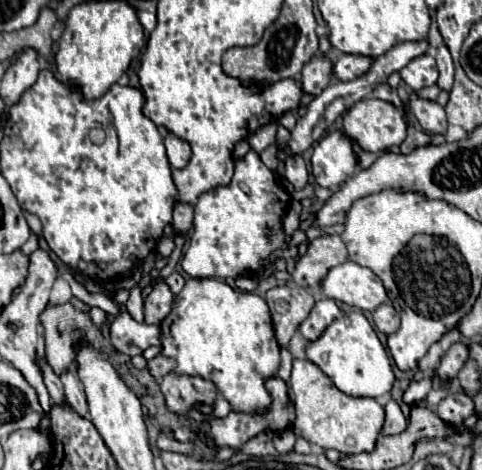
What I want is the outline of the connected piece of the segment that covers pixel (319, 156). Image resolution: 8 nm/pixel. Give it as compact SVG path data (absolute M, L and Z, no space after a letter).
M328 133L312 153L312 175L320 187L338 187L354 175L358 157L352 149L352 141L340 133Z

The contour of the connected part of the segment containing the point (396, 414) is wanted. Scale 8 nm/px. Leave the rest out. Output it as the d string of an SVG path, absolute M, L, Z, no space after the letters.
M388 401L384 411L386 411L386 419L384 419L384 425L382 425L382 433L384 435L398 435L398 433L402 433L408 423L406 423L406 417L402 415L400 405L396 401Z

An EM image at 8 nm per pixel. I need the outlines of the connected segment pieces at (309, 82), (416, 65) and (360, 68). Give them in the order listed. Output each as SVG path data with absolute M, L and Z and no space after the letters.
M318 53L318 55L314 55L314 59L310 59L310 63L304 65L300 81L302 81L306 93L320 95L332 83L332 77L334 77L332 61L326 55Z
M420 55L416 59L412 59L402 71L400 71L402 79L406 81L406 85L414 91L422 89L422 87L430 87L436 83L438 79L438 69L436 69L436 61L432 55Z
M344 53L336 63L334 63L334 73L342 81L356 79L360 75L366 75L366 71L372 67L372 59L364 55L352 55Z

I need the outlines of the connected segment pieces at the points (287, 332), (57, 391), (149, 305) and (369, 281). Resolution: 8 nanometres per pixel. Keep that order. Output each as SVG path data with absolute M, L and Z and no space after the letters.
M292 283L270 289L266 293L266 303L274 319L276 339L282 347L288 349L292 335L298 331L300 323L312 311L314 297L308 289Z
M44 357L38 359L38 365L40 365L40 371L42 371L42 375L44 375L44 385L46 385L48 393L50 393L50 399L52 399L54 403L62 403L62 401L64 401L64 387L62 387L62 383L60 383L58 375L54 375L54 369L46 363Z
M158 281L150 295L144 299L144 315L146 315L146 323L154 323L160 325L160 321L170 313L172 309L172 301L174 295L170 291L170 287L164 281Z
M346 261L338 267L332 267L320 283L320 293L324 297L330 297L334 301L342 301L346 305L352 305L352 307L358 307L358 309L364 309L364 311L374 311L380 303L388 301L388 295L384 291L382 281L368 267L360 267L354 261Z

